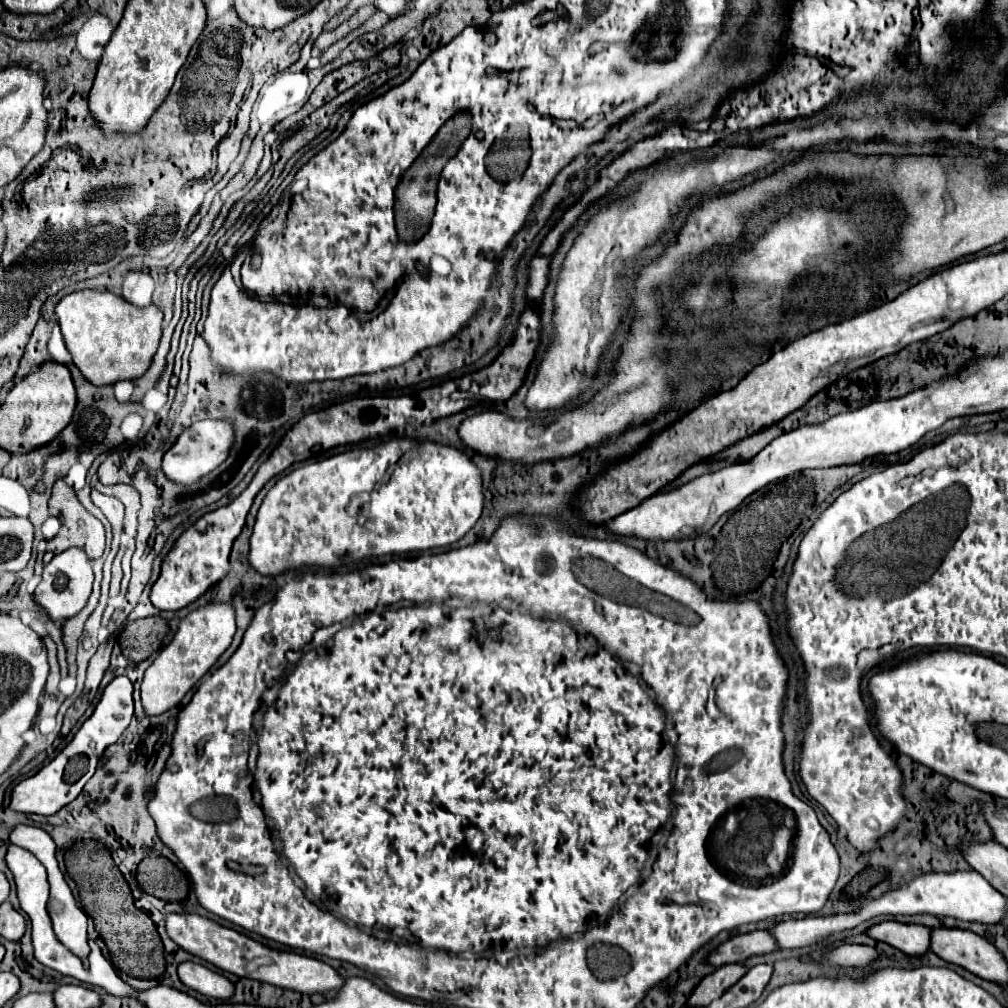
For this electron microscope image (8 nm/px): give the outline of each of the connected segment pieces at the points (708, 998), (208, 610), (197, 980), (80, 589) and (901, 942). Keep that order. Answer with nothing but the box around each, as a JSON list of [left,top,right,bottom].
[[689,963,747,1007],[141,603,235,717],[177,963,233,999],[33,547,93,621],[867,921,931,955]]

